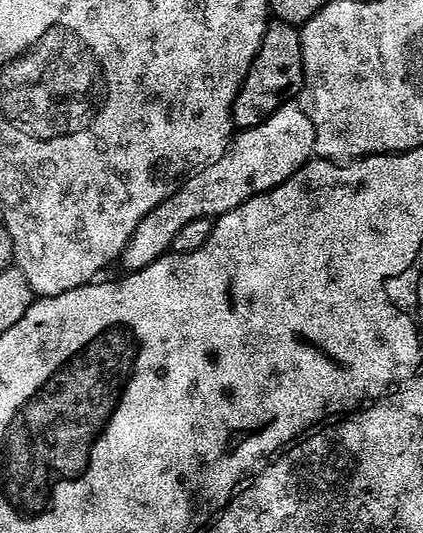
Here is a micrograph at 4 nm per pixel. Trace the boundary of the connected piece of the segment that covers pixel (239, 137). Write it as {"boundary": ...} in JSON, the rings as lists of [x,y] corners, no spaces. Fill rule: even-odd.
{"boundary":[[[297,102],[283,105],[275,115],[267,117],[259,126],[238,131],[219,159],[194,172],[182,183],[174,196],[164,200],[159,207],[151,210],[151,214],[147,214],[147,218],[143,218],[143,222],[139,222],[127,250],[120,258],[120,267],[125,267],[126,273],[147,270],[147,266],[151,266],[159,257],[166,255],[172,249],[175,234],[179,234],[179,230],[183,230],[187,222],[195,222],[195,218],[213,220],[218,216],[226,216],[231,210],[243,206],[243,202],[269,192],[272,188],[277,188],[283,182],[290,180],[302,166],[314,159],[314,146],[315,126],[311,126],[311,118],[307,118],[304,108]]]}

